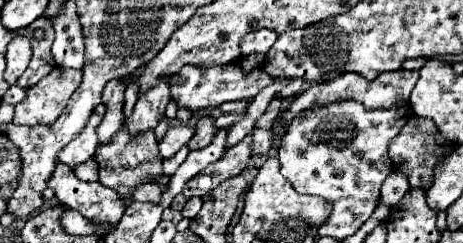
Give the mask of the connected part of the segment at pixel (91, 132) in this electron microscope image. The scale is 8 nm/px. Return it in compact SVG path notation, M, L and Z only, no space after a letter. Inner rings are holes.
M103 104L95 108L95 112L91 114L91 118L89 118L85 130L57 154L57 162L67 164L71 170L75 170L75 166L87 162L89 158L93 158L95 148L97 148L95 128L99 126L101 118L103 118Z

